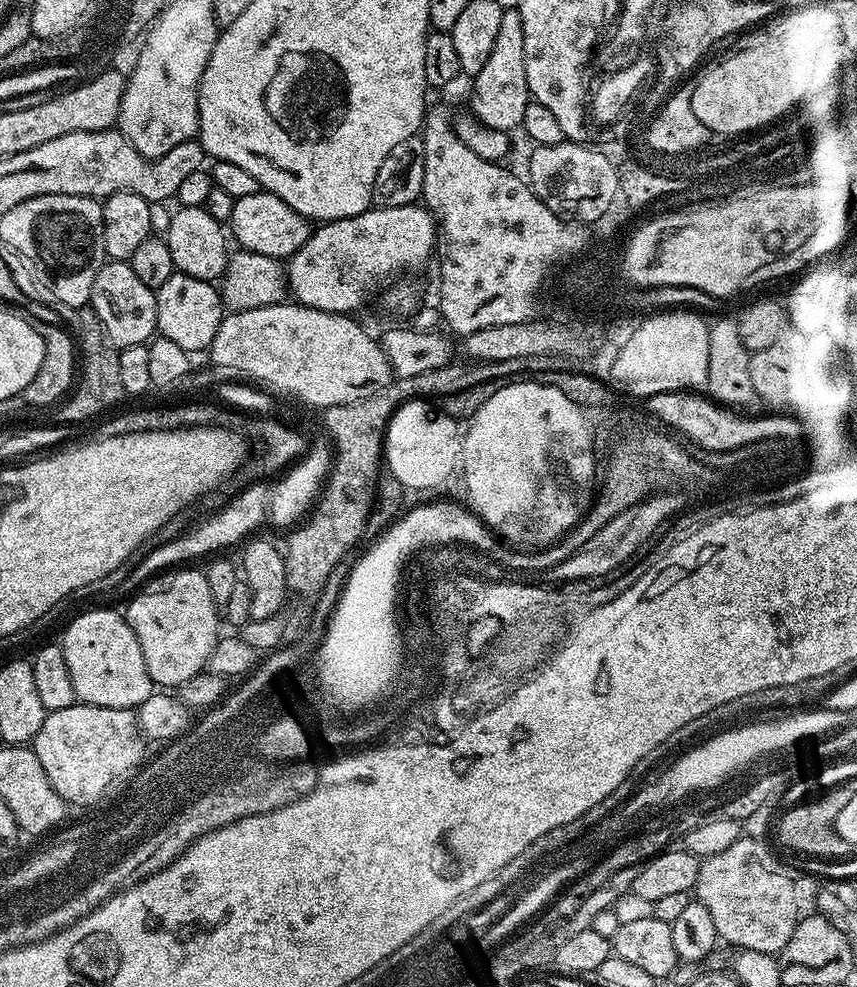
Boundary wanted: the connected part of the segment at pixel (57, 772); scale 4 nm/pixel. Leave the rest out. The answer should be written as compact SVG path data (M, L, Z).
M79 702L66 710L47 713L42 722L42 730L38 730L34 741L36 757L38 762L42 762L42 770L46 770L46 778L50 778L50 786L54 786L54 790L58 790L60 797L70 806L94 803L119 776L126 775L131 768L131 772L139 769L145 759L144 747L146 741L140 735L133 709L103 708Z

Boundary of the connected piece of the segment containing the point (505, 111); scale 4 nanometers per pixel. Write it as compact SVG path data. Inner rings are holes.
M515 6L505 7L490 58L486 58L486 66L478 70L471 84L470 112L481 124L503 132L519 129L523 125L530 93L526 82L526 34L522 34L522 14Z

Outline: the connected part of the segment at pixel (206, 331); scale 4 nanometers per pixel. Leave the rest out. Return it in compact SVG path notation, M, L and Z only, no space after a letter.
M176 271L170 278L166 278L166 282L162 282L160 288L155 289L155 293L157 333L170 338L170 342L182 346L182 350L186 350L189 354L208 350L226 313L224 301L221 300L221 289L213 281L190 278L186 273Z

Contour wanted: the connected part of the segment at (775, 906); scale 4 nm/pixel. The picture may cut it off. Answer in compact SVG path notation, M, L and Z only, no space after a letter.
M741 838L734 842L722 854L705 856L699 861L697 882L694 889L695 899L706 910L710 910L710 918L714 918L714 930L721 941L733 944L736 950L758 950L778 954L790 942L790 934L794 934L796 922L801 915L796 899L797 885L794 880L786 878L780 873L779 867L770 865L764 861L764 852L756 840Z

